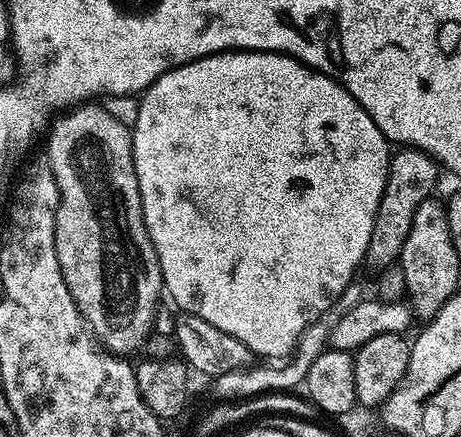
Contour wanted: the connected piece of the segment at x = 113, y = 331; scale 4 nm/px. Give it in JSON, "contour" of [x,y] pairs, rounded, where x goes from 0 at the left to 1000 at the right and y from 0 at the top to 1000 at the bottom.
{"contour":[[[180,238],[171,245],[163,245],[152,254],[145,254],[139,263],[124,268],[106,291],[104,320],[100,325],[100,366],[108,373],[108,382],[113,384],[113,394],[121,403],[121,430],[126,432],[126,478],[117,483],[117,547],[121,549],[121,595],[130,604],[130,622],[139,632],[139,650],[148,650],[148,668],[156,668],[156,686],[165,696],[165,705],[178,719],[178,730],[191,739],[191,753],[202,767],[206,776],[217,785],[219,799],[249,812],[249,815],[282,815],[282,808],[289,801],[306,803],[310,794],[317,789],[317,773],[323,771],[328,757],[334,751],[334,719],[343,712],[343,703],[347,698],[347,684],[343,677],[354,670],[356,657],[351,652],[351,625],[347,622],[347,604],[345,590],[338,586],[336,563],[323,549],[319,540],[317,517],[310,510],[310,476],[308,460],[304,458],[304,435],[302,435],[302,414],[295,407],[293,394],[293,375],[291,375],[291,323],[289,323],[289,304],[284,291],[273,288],[260,279],[260,275],[252,275],[247,265],[239,256],[230,252],[223,240],[217,238]]]}

